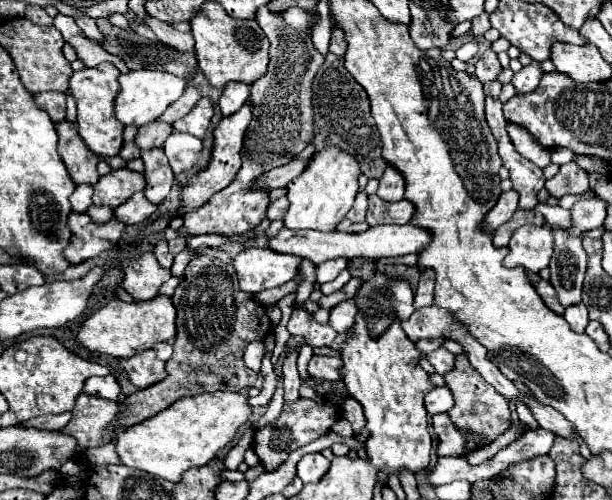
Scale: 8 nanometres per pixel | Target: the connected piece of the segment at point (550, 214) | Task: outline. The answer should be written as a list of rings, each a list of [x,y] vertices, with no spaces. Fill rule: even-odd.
[[[537,204],[535,206],[537,212],[543,214],[545,222],[549,226],[559,226],[559,228],[569,228],[571,220],[569,220],[569,210],[563,210],[561,206],[547,206],[547,204]]]

